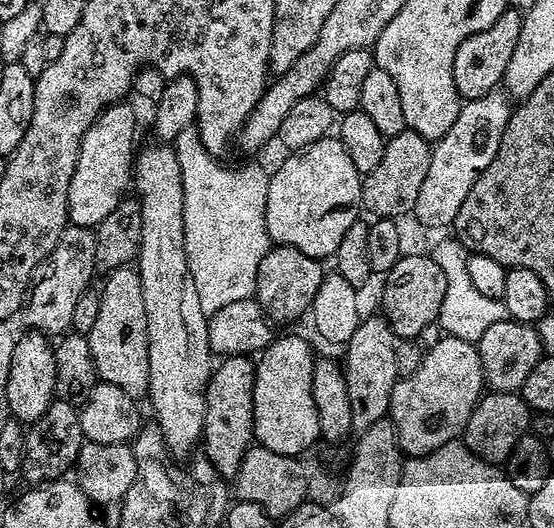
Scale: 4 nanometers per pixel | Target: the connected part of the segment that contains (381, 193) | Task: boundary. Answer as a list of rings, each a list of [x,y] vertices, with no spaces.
[[[404,129],[401,133],[390,136],[385,145],[385,153],[381,153],[381,162],[362,176],[363,181],[363,202],[362,206],[372,211],[372,216],[381,219],[398,220],[399,215],[414,212],[417,193],[421,193],[421,184],[429,173],[429,161],[431,160],[432,144],[421,133],[410,129]]]

